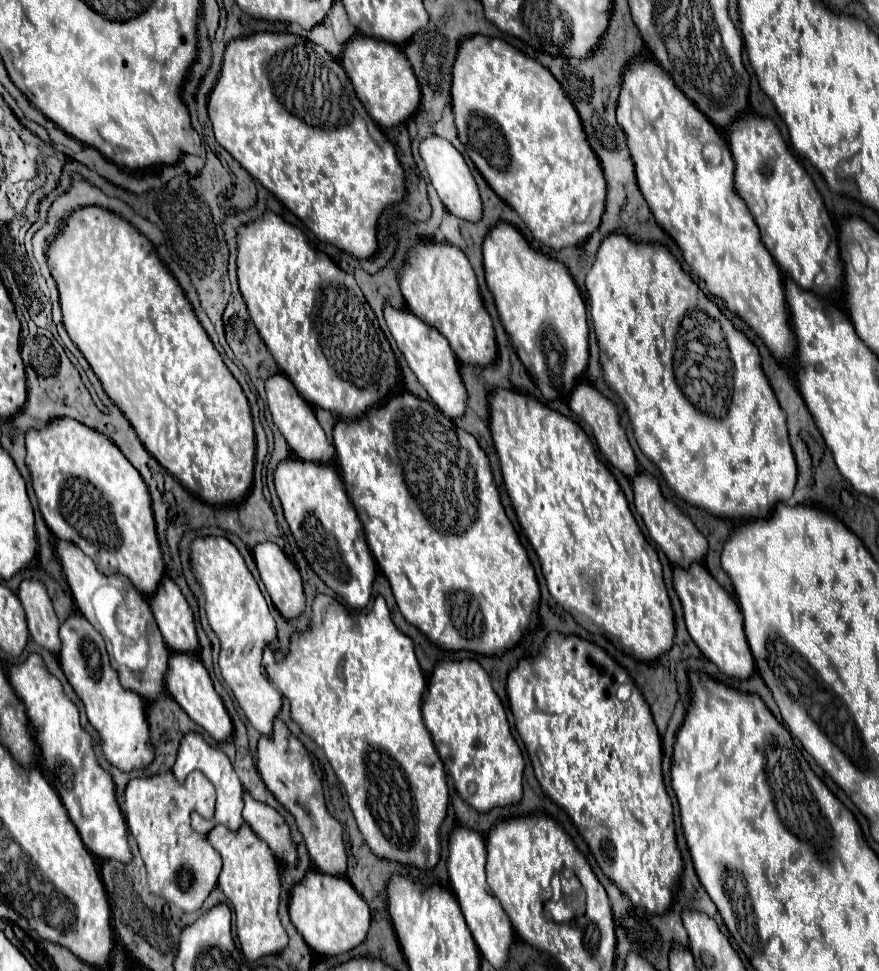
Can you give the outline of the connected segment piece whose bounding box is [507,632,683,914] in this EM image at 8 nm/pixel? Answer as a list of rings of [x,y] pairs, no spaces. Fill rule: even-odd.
[[[551,632],[545,640],[545,644],[541,646],[539,654],[532,657],[524,657],[517,663],[517,668],[511,670],[509,678],[507,678],[507,696],[509,696],[509,704],[511,704],[511,712],[515,716],[515,728],[517,728],[517,734],[519,738],[523,740],[525,748],[527,748],[527,754],[533,762],[533,770],[535,770],[535,776],[541,784],[541,788],[545,790],[545,794],[549,798],[553,798],[573,820],[573,824],[581,830],[585,842],[589,844],[599,868],[605,872],[605,876],[615,884],[619,886],[621,890],[627,892],[627,896],[631,898],[633,904],[639,904],[643,908],[647,908],[649,912],[655,912],[655,914],[663,914],[669,910],[669,902],[671,902],[671,890],[673,886],[677,884],[679,880],[679,874],[683,870],[683,860],[681,860],[681,852],[677,848],[677,842],[675,842],[675,826],[673,826],[673,806],[671,806],[671,800],[665,792],[665,784],[663,784],[663,776],[661,776],[661,742],[659,742],[659,732],[655,728],[655,722],[653,722],[653,716],[649,712],[649,706],[647,702],[643,700],[639,688],[635,686],[633,678],[629,676],[629,672],[619,666],[615,660],[611,660],[611,656],[601,650],[599,646],[579,638],[579,636],[563,636],[559,632]],[[621,684],[629,684],[631,686],[631,698],[627,702],[619,700],[617,698],[617,688]]]

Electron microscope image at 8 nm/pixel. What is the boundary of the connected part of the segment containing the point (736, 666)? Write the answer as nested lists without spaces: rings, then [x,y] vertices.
[[[691,564],[689,568],[677,566],[673,570],[673,588],[683,606],[687,630],[699,650],[727,676],[741,680],[751,678],[751,674],[755,672],[755,662],[745,640],[743,618],[737,602],[717,584],[717,580],[709,574],[703,564]]]

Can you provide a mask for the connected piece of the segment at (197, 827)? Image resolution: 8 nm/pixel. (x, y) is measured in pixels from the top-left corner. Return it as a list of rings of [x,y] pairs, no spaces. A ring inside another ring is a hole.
[[[189,732],[189,734],[183,736],[181,746],[179,746],[179,752],[177,752],[177,760],[175,760],[175,764],[173,764],[173,774],[175,774],[177,782],[185,782],[185,778],[187,778],[193,770],[201,770],[201,772],[209,778],[209,782],[215,786],[215,790],[217,790],[217,810],[215,810],[215,816],[213,816],[211,820],[205,820],[205,818],[201,818],[199,814],[197,814],[197,816],[193,814],[193,816],[191,816],[191,826],[193,826],[193,830],[199,832],[201,836],[207,836],[217,824],[223,824],[223,826],[227,826],[229,830],[239,830],[239,826],[243,824],[241,802],[243,802],[243,792],[245,792],[245,790],[243,790],[243,786],[241,786],[241,782],[239,782],[239,778],[237,778],[233,766],[231,766],[229,758],[227,758],[221,750],[213,748],[211,744],[207,744],[207,740],[205,740],[201,734],[197,734],[197,732]]]

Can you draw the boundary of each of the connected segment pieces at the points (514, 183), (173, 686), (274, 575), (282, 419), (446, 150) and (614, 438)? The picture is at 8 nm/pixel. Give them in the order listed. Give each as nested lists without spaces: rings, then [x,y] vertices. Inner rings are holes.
[[[467,36],[457,52],[451,82],[451,108],[459,140],[467,156],[495,194],[505,200],[527,224],[533,236],[555,250],[583,244],[601,224],[605,210],[605,178],[601,164],[587,144],[575,106],[551,72],[537,60],[499,38]]]
[[[173,652],[169,658],[169,670],[165,674],[165,688],[167,692],[175,698],[175,702],[189,714],[193,722],[197,722],[213,740],[225,742],[233,734],[233,724],[231,718],[219,698],[219,694],[213,688],[211,676],[203,662],[195,654],[183,654],[183,652]]]
[[[273,542],[257,544],[253,548],[253,558],[259,576],[283,618],[295,618],[305,608],[303,582],[295,564],[285,556],[285,552]]]
[[[277,372],[273,376],[267,378],[265,382],[265,392],[267,392],[267,404],[269,404],[269,410],[271,410],[271,416],[273,416],[273,422],[275,426],[279,428],[279,432],[285,436],[289,448],[301,458],[301,460],[311,460],[311,462],[329,462],[335,454],[333,446],[327,442],[327,436],[323,432],[323,428],[319,426],[311,406],[299,396],[299,392],[295,390],[295,386],[291,384],[291,380]]]
[[[427,136],[423,142],[421,142],[421,158],[425,162],[425,168],[427,168],[427,174],[431,178],[431,184],[433,188],[437,190],[441,202],[447,206],[447,210],[463,220],[469,220],[469,222],[477,222],[481,218],[481,198],[479,198],[479,190],[477,190],[477,184],[473,180],[473,174],[467,166],[467,162],[463,160],[463,156],[453,148],[453,144],[445,138],[439,138],[439,136]]]
[[[579,382],[573,388],[573,392],[571,392],[569,408],[593,428],[593,436],[597,440],[597,446],[599,446],[601,454],[611,462],[611,466],[615,466],[617,470],[621,470],[625,476],[633,478],[637,474],[637,458],[633,454],[631,444],[627,442],[625,430],[619,424],[619,412],[615,408],[615,404],[609,398],[605,398],[603,394],[599,394],[589,382]]]

